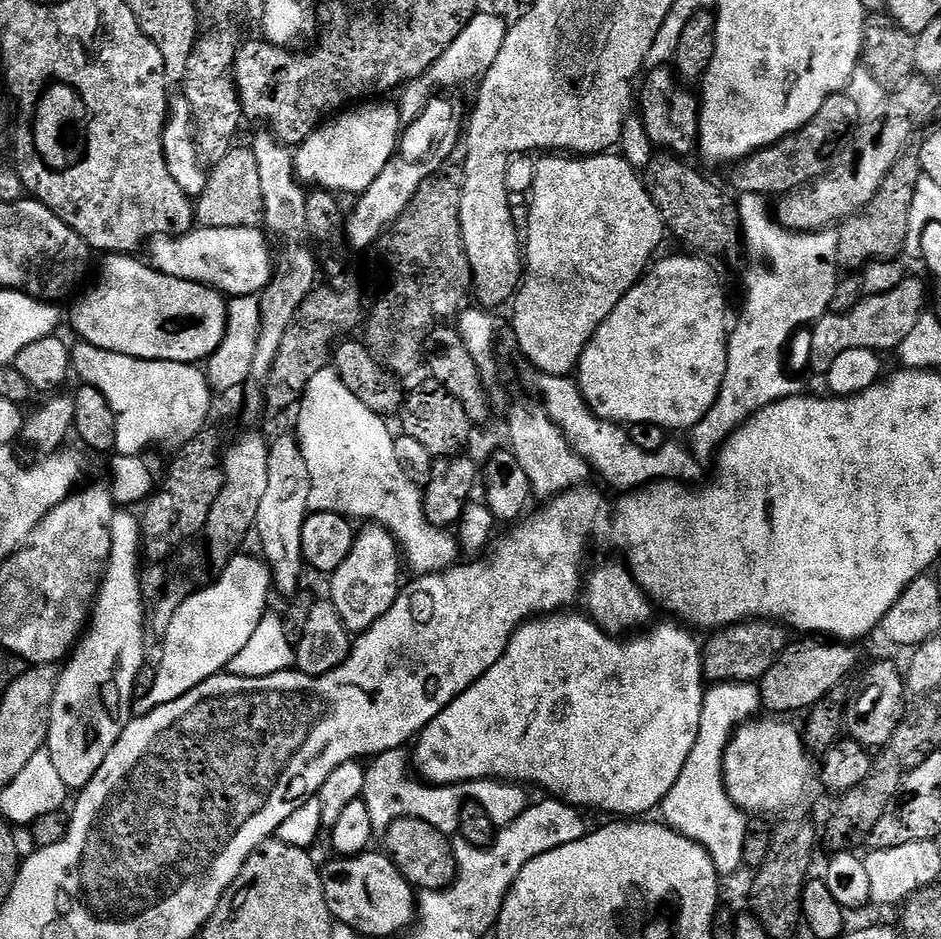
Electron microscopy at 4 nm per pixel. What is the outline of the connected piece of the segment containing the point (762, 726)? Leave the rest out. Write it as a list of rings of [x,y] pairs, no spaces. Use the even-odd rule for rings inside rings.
[[[784,718],[760,719],[749,720],[733,733],[724,754],[724,782],[741,811],[772,818],[775,812],[788,814],[791,808],[806,803],[818,788],[818,772],[812,769],[813,757],[799,727],[787,724]]]

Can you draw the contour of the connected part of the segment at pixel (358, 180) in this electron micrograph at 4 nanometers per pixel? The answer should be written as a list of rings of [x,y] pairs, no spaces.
[[[372,100],[347,109],[313,131],[294,154],[297,179],[340,194],[368,189],[395,156],[402,134],[399,107],[384,102]]]

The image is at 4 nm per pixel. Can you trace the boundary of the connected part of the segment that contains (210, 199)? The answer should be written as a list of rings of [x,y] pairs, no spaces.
[[[232,147],[222,162],[211,165],[206,186],[194,200],[199,227],[257,227],[263,221],[264,203],[258,158],[251,147],[240,147]]]

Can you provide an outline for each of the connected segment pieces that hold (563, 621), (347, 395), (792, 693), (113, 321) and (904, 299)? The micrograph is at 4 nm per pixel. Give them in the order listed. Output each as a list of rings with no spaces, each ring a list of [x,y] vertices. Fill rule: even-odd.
[[[561,610],[555,614],[545,614],[539,618],[529,619],[509,640],[502,658],[478,678],[438,718],[434,718],[415,737],[416,756],[414,752],[414,768],[421,772],[429,785],[462,784],[466,780],[503,780],[505,782],[519,782],[521,785],[541,784],[545,793],[555,794],[565,804],[573,805],[581,810],[597,808],[600,812],[617,812],[620,818],[640,818],[643,812],[651,808],[659,809],[670,793],[671,787],[678,781],[686,760],[694,749],[695,740],[699,734],[699,723],[702,715],[703,696],[706,689],[704,667],[702,666],[701,641],[696,641],[697,633],[689,630],[683,623],[672,624],[653,623],[647,630],[639,634],[629,635],[627,638],[609,636],[587,615],[575,616],[572,610]]]
[[[329,366],[314,374],[308,380],[308,387],[299,401],[300,432],[298,439],[300,449],[310,470],[310,498],[308,507],[312,512],[337,512],[353,521],[371,522],[386,529],[395,538],[403,559],[413,568],[416,576],[427,576],[429,572],[444,572],[457,563],[462,549],[457,537],[447,528],[433,528],[424,513],[424,498],[421,485],[410,482],[406,474],[402,474],[402,466],[398,466],[398,454],[394,454],[396,436],[387,428],[385,417],[370,410],[342,382],[335,367]]]
[[[800,638],[797,644],[796,641],[789,643],[778,662],[774,662],[774,666],[766,670],[764,679],[759,681],[763,707],[768,707],[772,714],[788,714],[784,712],[803,713],[825,703],[831,697],[828,695],[855,670],[860,660],[860,652],[856,648],[859,647],[844,642],[825,642],[820,638]]]
[[[112,254],[100,268],[100,281],[72,308],[72,328],[86,344],[102,350],[133,356],[139,360],[169,360],[199,365],[218,350],[228,325],[225,297],[213,288],[194,281],[172,279],[157,272],[132,254]]]
[[[905,278],[898,286],[894,286],[892,290],[886,290],[886,294],[878,294],[877,296],[864,296],[855,306],[848,312],[837,312],[835,314],[825,314],[815,321],[812,332],[812,368],[820,374],[827,374],[830,366],[834,362],[834,358],[838,358],[846,350],[851,348],[865,348],[866,350],[874,350],[881,354],[887,354],[888,351],[899,349],[902,342],[906,342],[910,330],[914,330],[914,326],[918,326],[918,318],[925,315],[924,308],[924,284],[920,280],[912,280]]]

